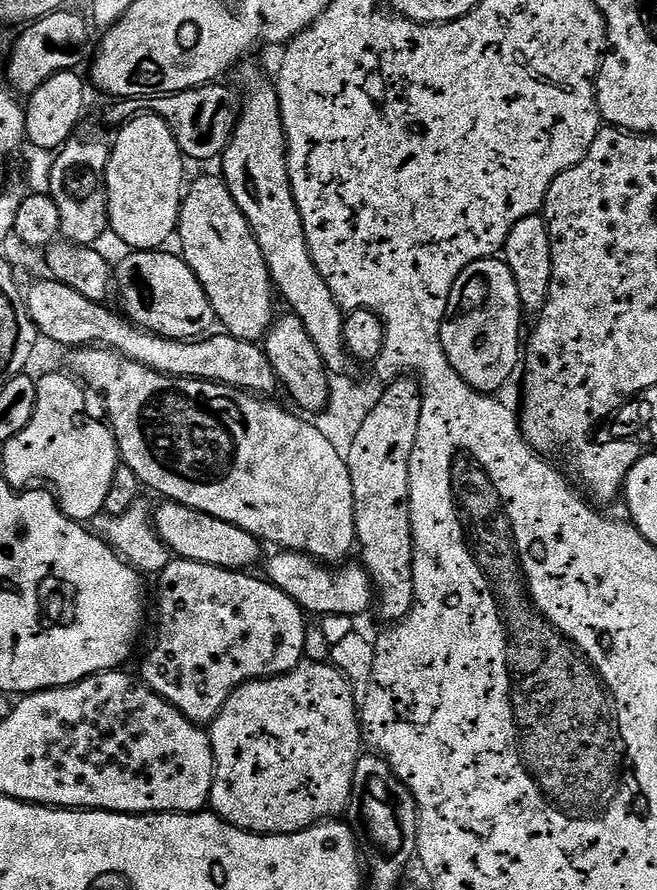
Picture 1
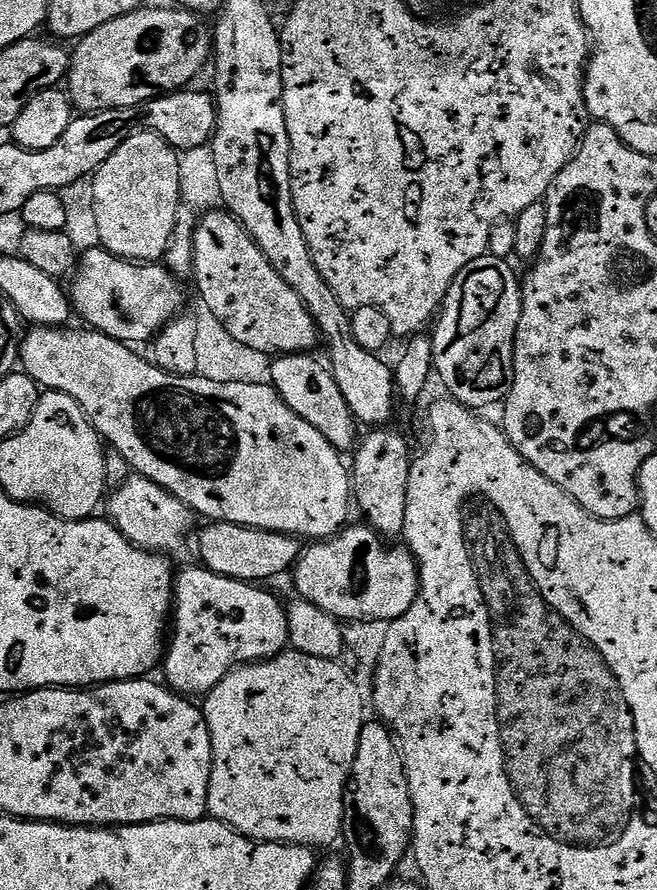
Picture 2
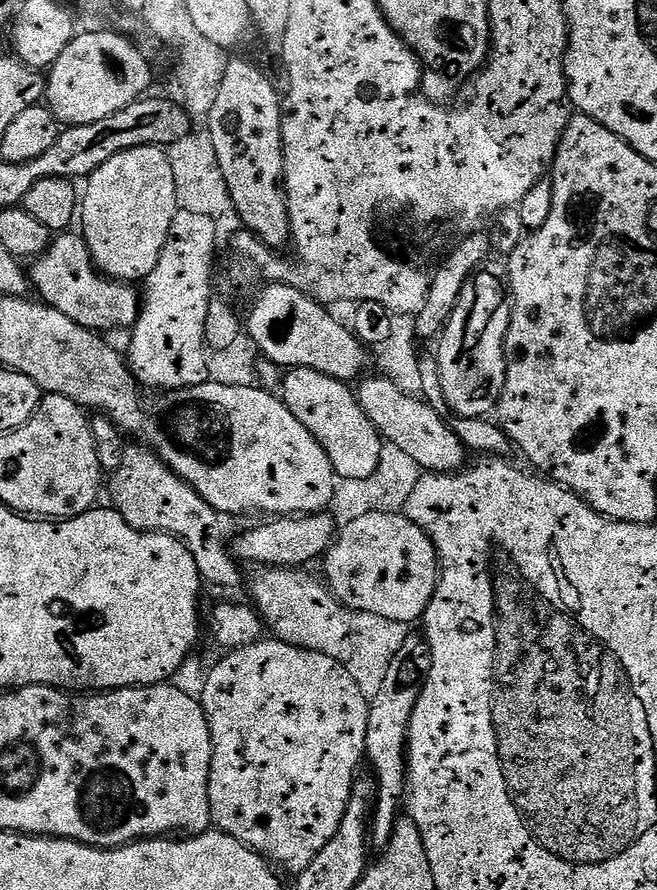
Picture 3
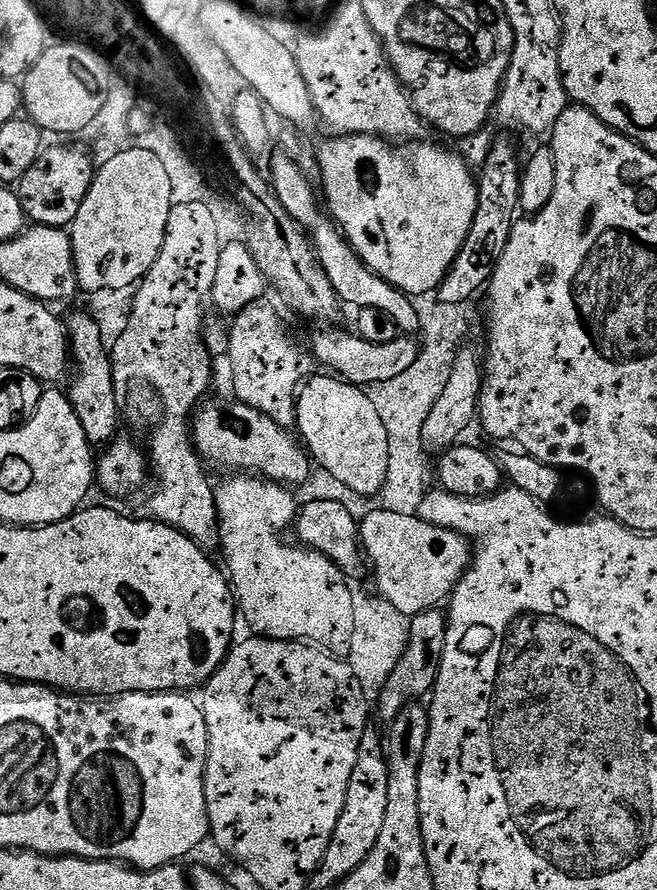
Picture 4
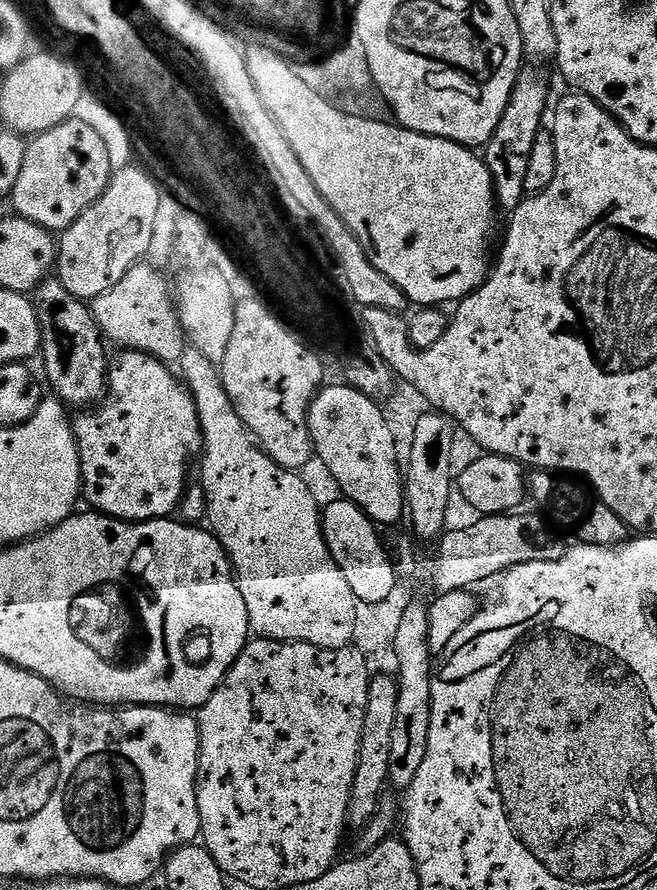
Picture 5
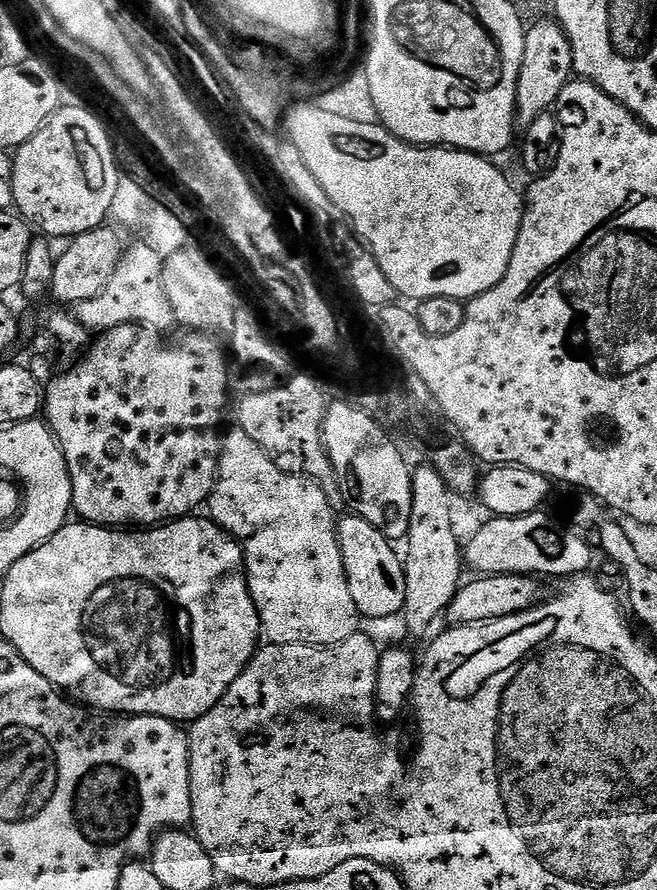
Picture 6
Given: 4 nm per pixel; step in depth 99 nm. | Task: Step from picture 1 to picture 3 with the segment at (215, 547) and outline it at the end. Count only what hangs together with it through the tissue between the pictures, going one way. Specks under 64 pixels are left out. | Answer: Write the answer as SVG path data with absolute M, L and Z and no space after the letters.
M327 511L313 512L303 516L281 516L269 519L268 524L260 524L249 532L241 534L237 540L233 539L230 544L230 551L241 565L264 564L265 569L269 568L295 568L303 569L304 564L311 560L319 561L324 553L328 551L333 540L336 539L338 524Z

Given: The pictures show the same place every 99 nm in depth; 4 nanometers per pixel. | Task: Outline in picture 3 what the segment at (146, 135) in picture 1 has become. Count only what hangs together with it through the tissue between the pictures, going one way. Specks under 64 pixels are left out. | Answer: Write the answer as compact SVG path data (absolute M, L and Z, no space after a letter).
M152 145L132 147L130 150L119 152L96 168L86 184L88 186L85 194L83 191L80 202L80 223L82 222L82 235L96 267L114 280L131 284L144 281L160 258L160 252L168 238L170 224L178 210L172 164L167 151L159 145Z

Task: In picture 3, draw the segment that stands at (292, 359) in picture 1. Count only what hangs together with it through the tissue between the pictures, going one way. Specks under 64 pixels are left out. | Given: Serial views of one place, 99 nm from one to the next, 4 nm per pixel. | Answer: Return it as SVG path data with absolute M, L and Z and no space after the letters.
M293 368L283 377L283 388L284 405L298 422L302 422L302 426L306 426L306 430L310 430L310 434L314 434L322 450L326 450L326 458L330 458L339 479L365 480L376 474L386 441L374 422L366 418L360 399L345 381L330 378L318 370Z

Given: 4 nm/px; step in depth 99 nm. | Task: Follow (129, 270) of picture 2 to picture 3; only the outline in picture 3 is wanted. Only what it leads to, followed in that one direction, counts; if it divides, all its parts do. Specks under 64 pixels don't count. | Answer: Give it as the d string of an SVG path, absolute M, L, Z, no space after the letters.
M79 231L59 233L48 249L35 257L31 264L30 284L34 292L36 288L35 295L58 310L58 314L66 314L70 322L78 322L78 326L90 328L97 334L108 334L111 328L131 329L139 318L141 293L131 283L104 275L96 267L87 242Z

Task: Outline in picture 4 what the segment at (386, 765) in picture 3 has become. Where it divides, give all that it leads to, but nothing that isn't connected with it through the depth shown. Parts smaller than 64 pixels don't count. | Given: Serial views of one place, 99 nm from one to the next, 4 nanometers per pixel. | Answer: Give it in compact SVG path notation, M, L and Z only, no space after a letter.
M431 608L422 614L411 617L409 624L410 636L405 653L402 654L401 661L390 675L389 681L386 682L378 699L380 716L385 722L391 722L398 718L401 710L407 704L415 704L421 698L427 697L436 687L436 679L442 666L442 654L448 633L448 621L445 613L440 608Z

